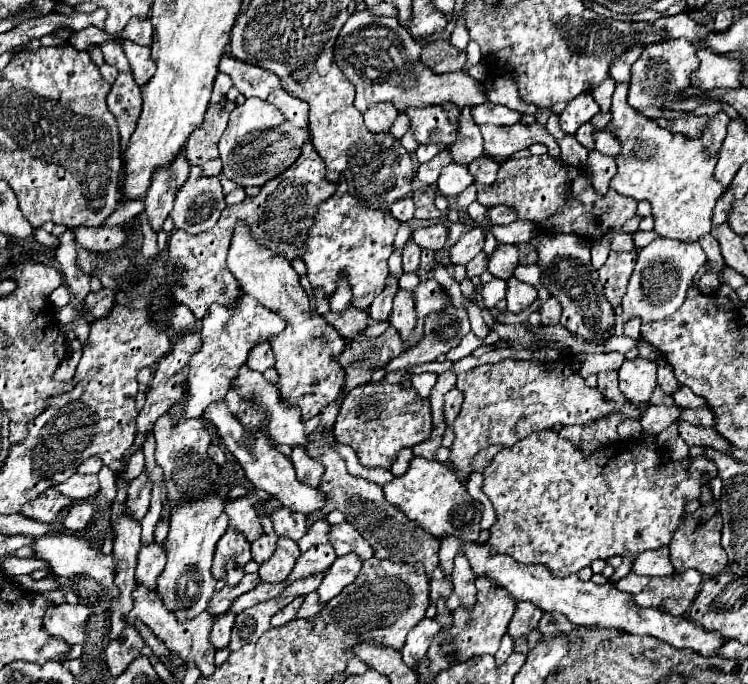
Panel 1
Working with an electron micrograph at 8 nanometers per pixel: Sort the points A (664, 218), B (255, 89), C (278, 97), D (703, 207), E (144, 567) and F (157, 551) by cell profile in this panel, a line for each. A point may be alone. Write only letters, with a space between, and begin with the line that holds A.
A D
B
C
E F

